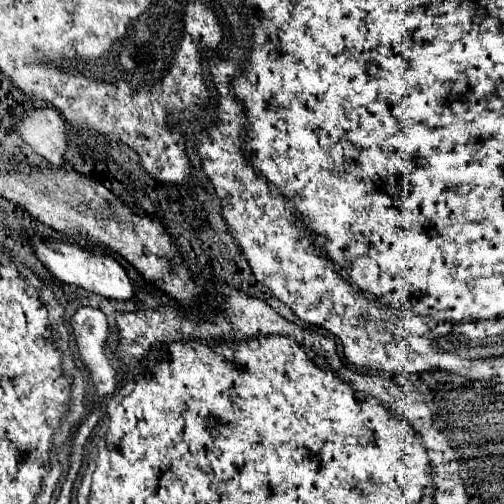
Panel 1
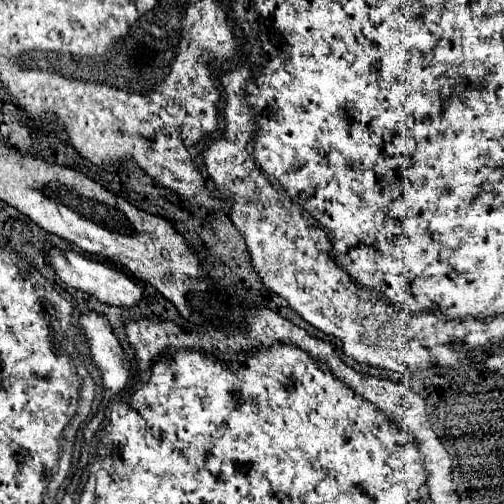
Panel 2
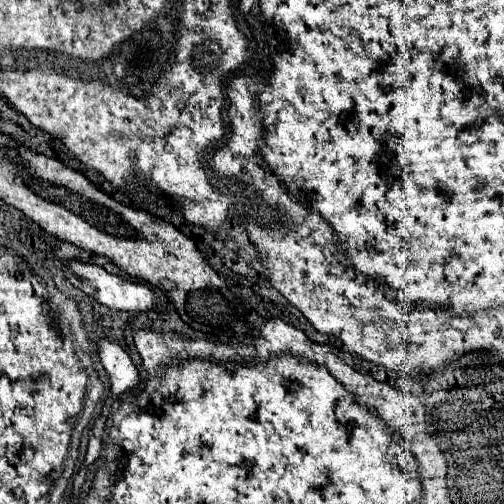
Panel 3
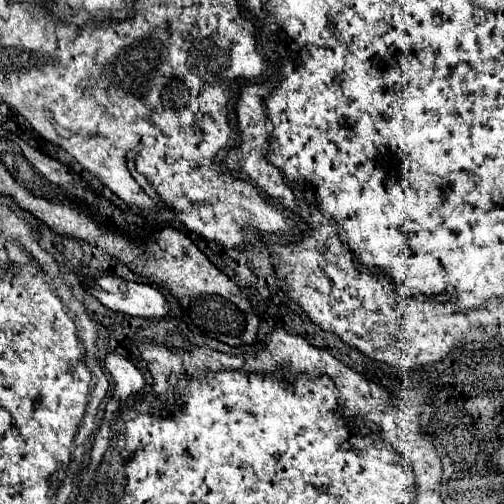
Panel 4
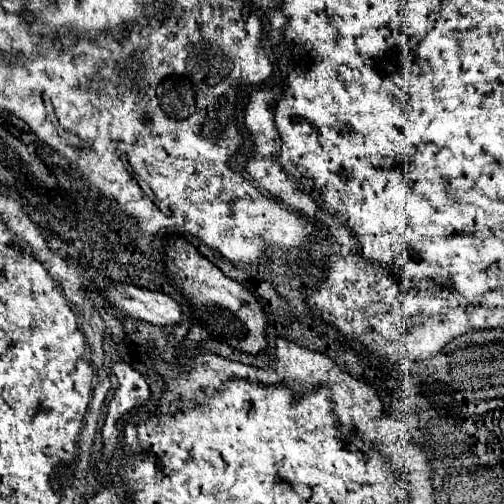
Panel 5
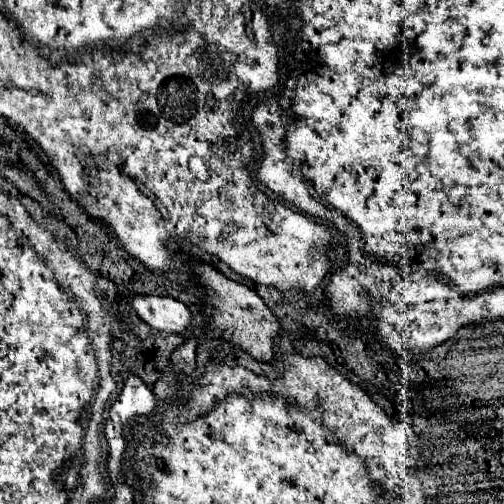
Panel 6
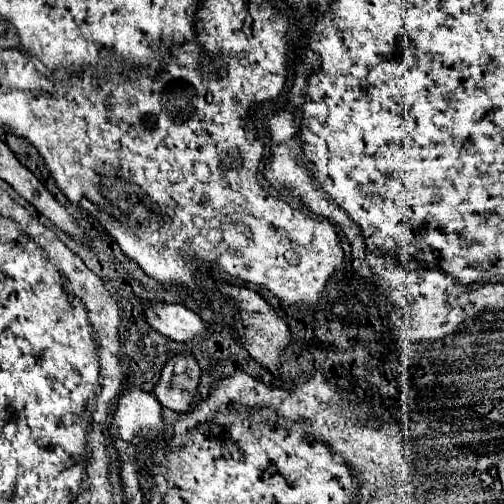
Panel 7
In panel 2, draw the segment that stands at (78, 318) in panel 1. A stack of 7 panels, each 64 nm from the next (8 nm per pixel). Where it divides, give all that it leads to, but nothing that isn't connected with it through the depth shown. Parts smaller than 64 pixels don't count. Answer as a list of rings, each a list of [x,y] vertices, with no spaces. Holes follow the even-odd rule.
[[[88,312],[86,316],[80,316],[80,328],[90,344],[90,356],[102,372],[104,390],[118,394],[130,382],[132,370],[128,356],[110,330],[108,320],[96,312]]]

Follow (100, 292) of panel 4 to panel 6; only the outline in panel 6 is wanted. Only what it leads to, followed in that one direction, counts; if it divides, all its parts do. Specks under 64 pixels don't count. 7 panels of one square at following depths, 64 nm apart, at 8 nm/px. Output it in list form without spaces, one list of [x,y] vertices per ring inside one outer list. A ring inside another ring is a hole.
[[[134,296],[130,304],[138,316],[158,332],[184,334],[192,326],[192,312],[174,298]]]

